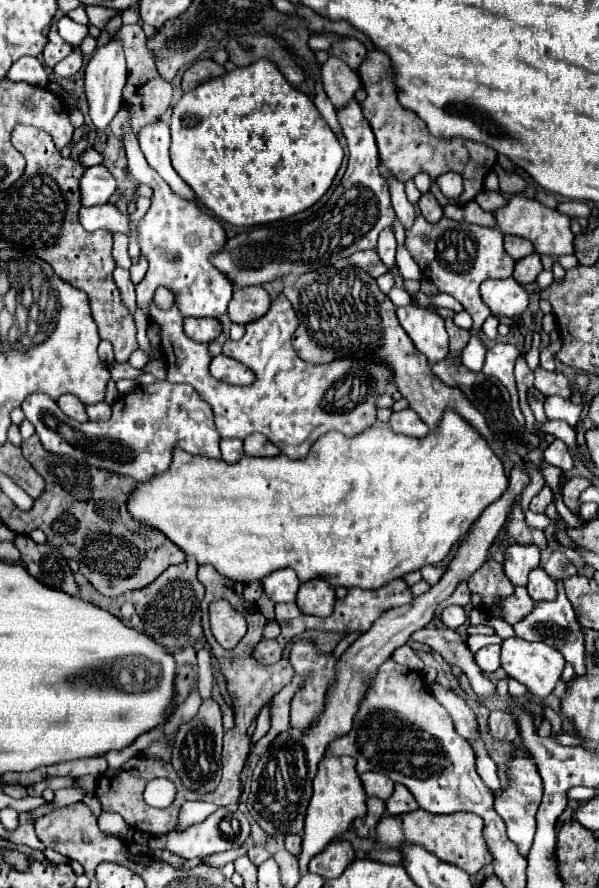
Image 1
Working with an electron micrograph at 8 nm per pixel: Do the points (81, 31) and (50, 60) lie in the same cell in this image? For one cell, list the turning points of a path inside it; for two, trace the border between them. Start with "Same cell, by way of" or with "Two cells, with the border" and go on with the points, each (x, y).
Two cells, with the border (54, 24), (57, 26), (57, 31), (59, 32), (59, 35), (61, 35), (61, 37), (64, 40), (67, 40), (72, 45), (72, 47)

